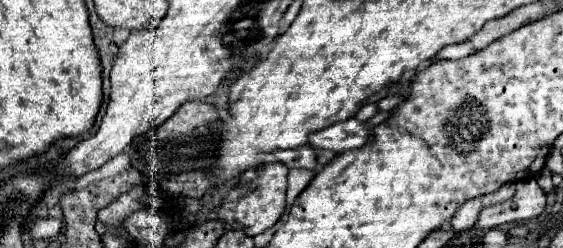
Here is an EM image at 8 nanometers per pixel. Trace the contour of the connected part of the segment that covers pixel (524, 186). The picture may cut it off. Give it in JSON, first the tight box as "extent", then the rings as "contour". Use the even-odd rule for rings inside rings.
{"extent":[472,178,546,228],"contour":[[[534,178],[520,180],[516,184],[516,192],[510,200],[492,204],[480,210],[480,216],[472,228],[496,228],[506,222],[520,222],[536,218],[546,208],[546,194],[536,184]]]}

